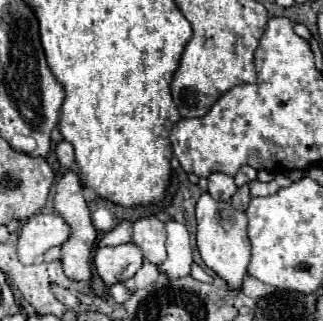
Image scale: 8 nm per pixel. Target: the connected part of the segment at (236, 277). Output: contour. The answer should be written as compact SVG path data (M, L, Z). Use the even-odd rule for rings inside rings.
M207 191L197 201L197 249L209 269L223 277L231 289L239 289L247 275L251 243L247 237L247 215L227 201L215 201Z

